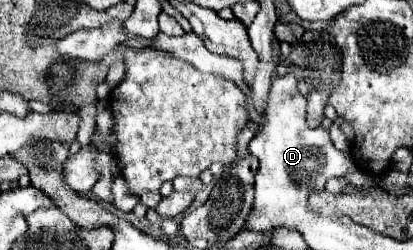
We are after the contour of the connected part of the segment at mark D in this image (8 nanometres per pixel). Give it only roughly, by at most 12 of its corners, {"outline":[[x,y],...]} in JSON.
{"outline":[[294,74],[272,80],[250,154],[246,230],[300,230],[310,190],[354,172],[306,126]]}

